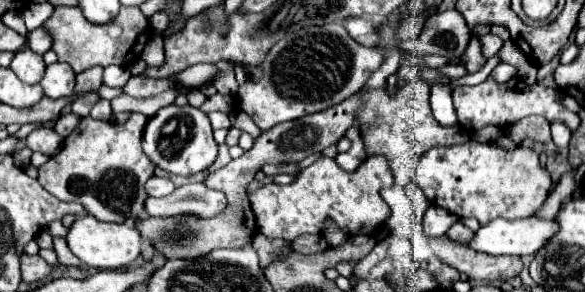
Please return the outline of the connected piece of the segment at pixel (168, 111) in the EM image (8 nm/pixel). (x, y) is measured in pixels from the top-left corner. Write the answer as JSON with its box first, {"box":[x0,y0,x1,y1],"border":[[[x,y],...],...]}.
{"box":[142,105,218,177],"border":[[[168,105],[168,107],[162,107],[154,117],[150,117],[142,137],[142,147],[148,159],[156,167],[184,177],[208,171],[218,157],[218,143],[212,137],[210,121],[206,113],[202,113],[192,105],[186,105],[186,107]]]}

